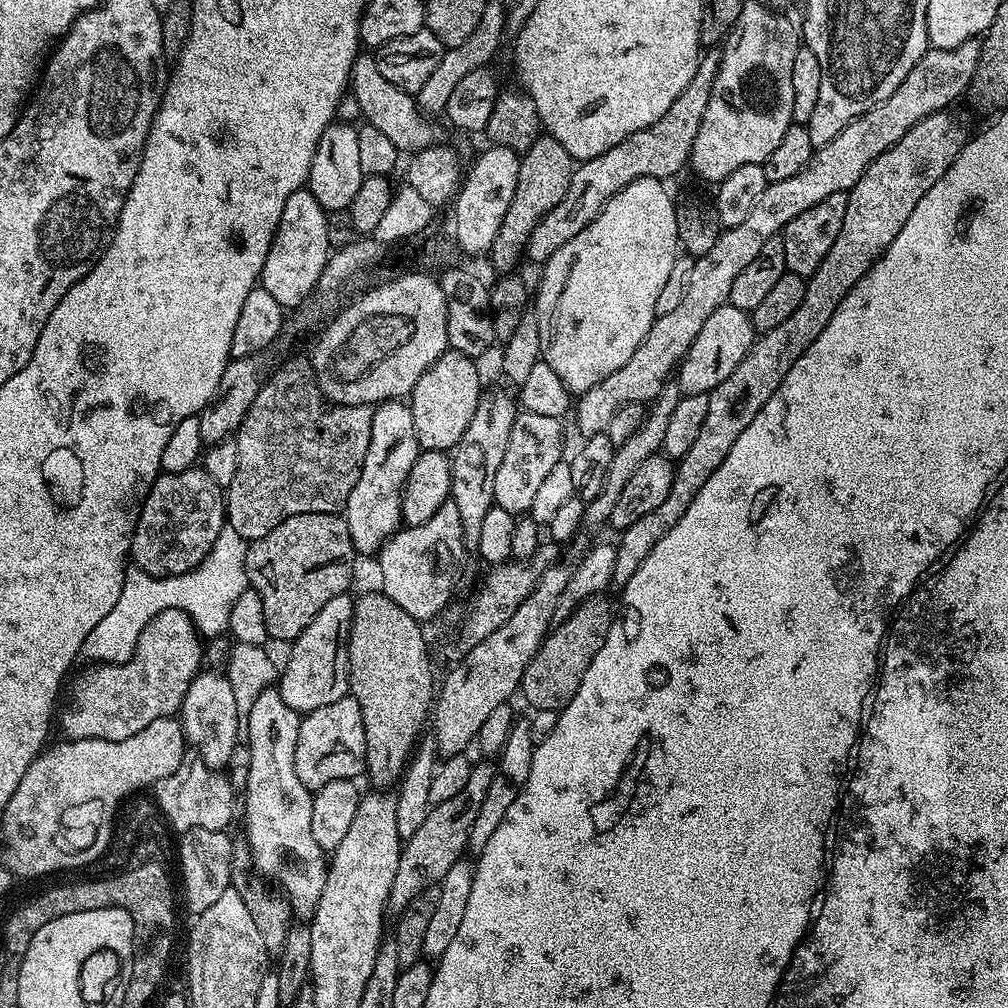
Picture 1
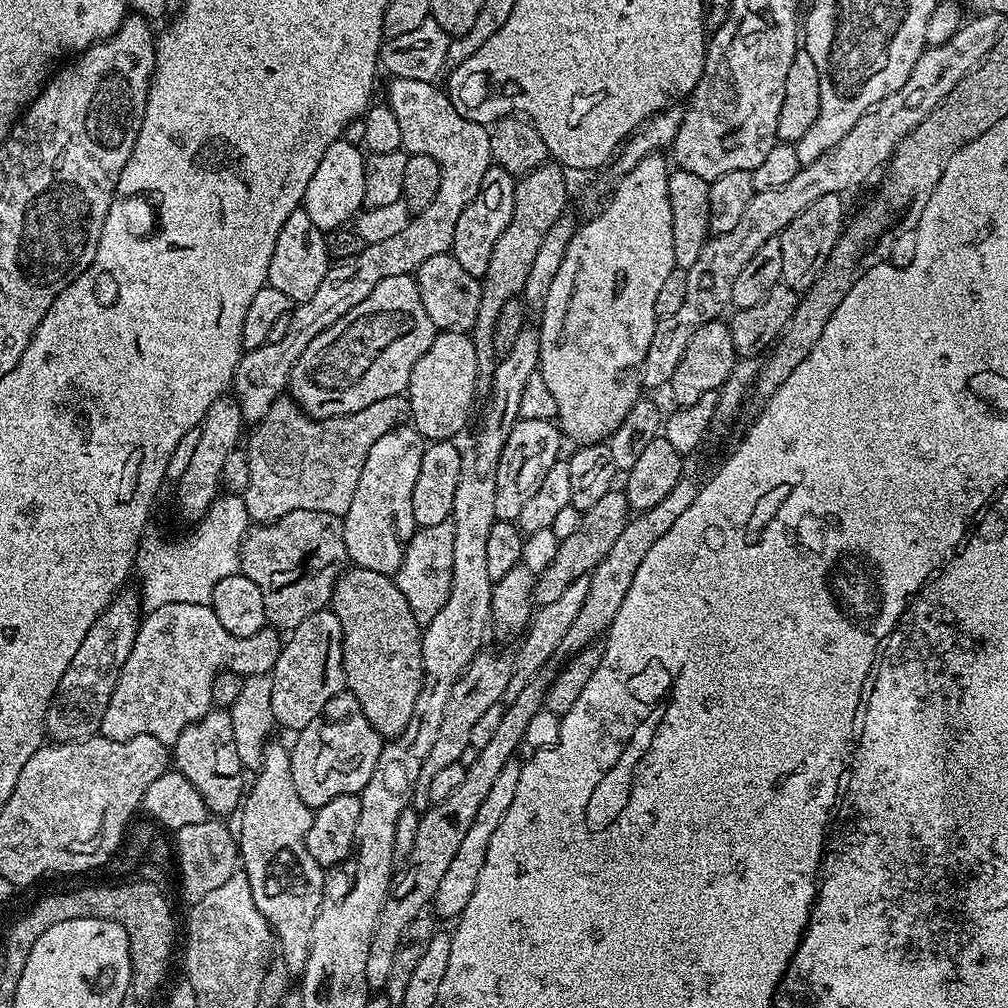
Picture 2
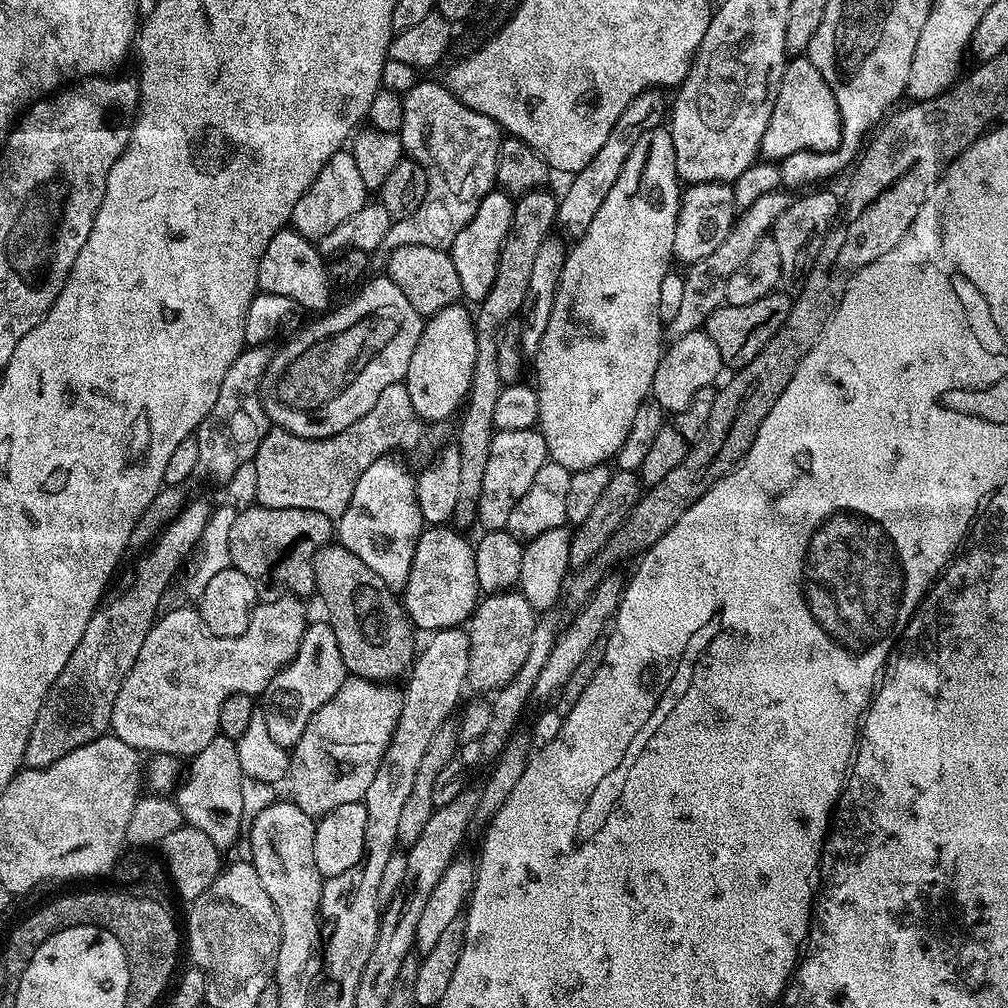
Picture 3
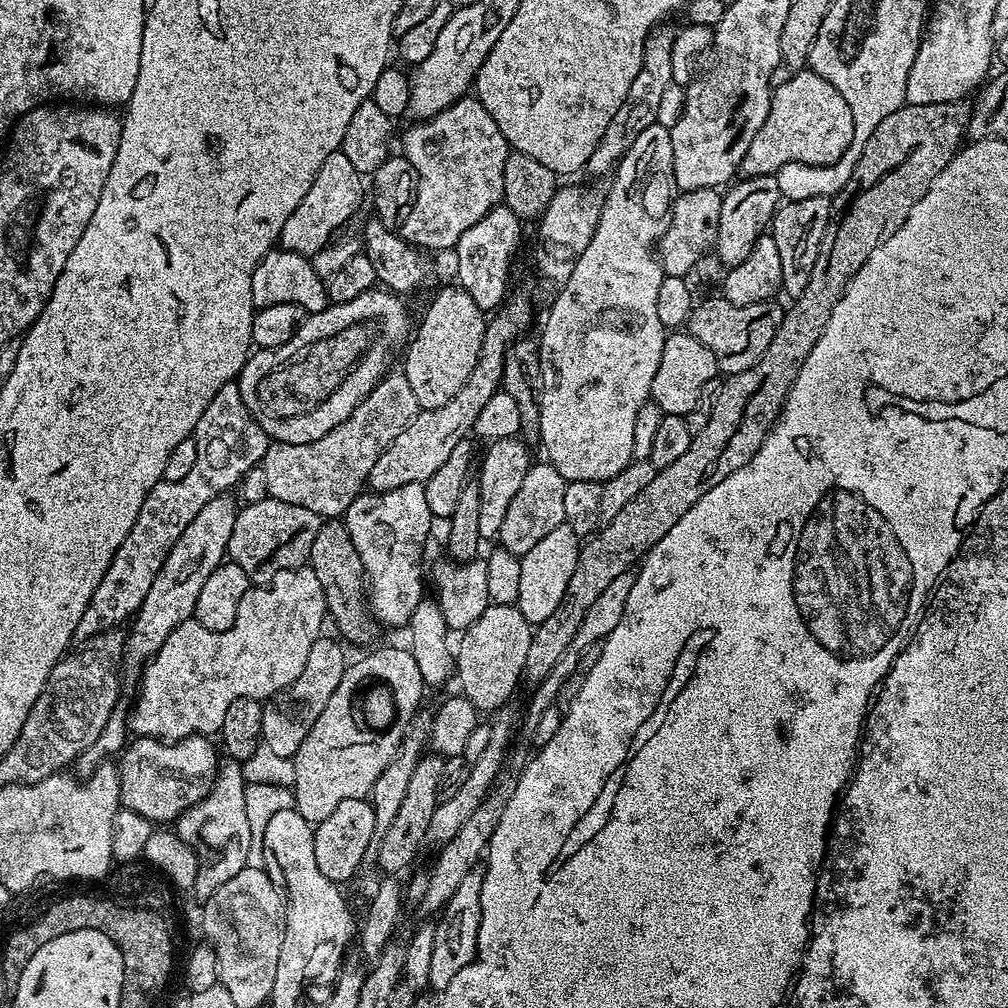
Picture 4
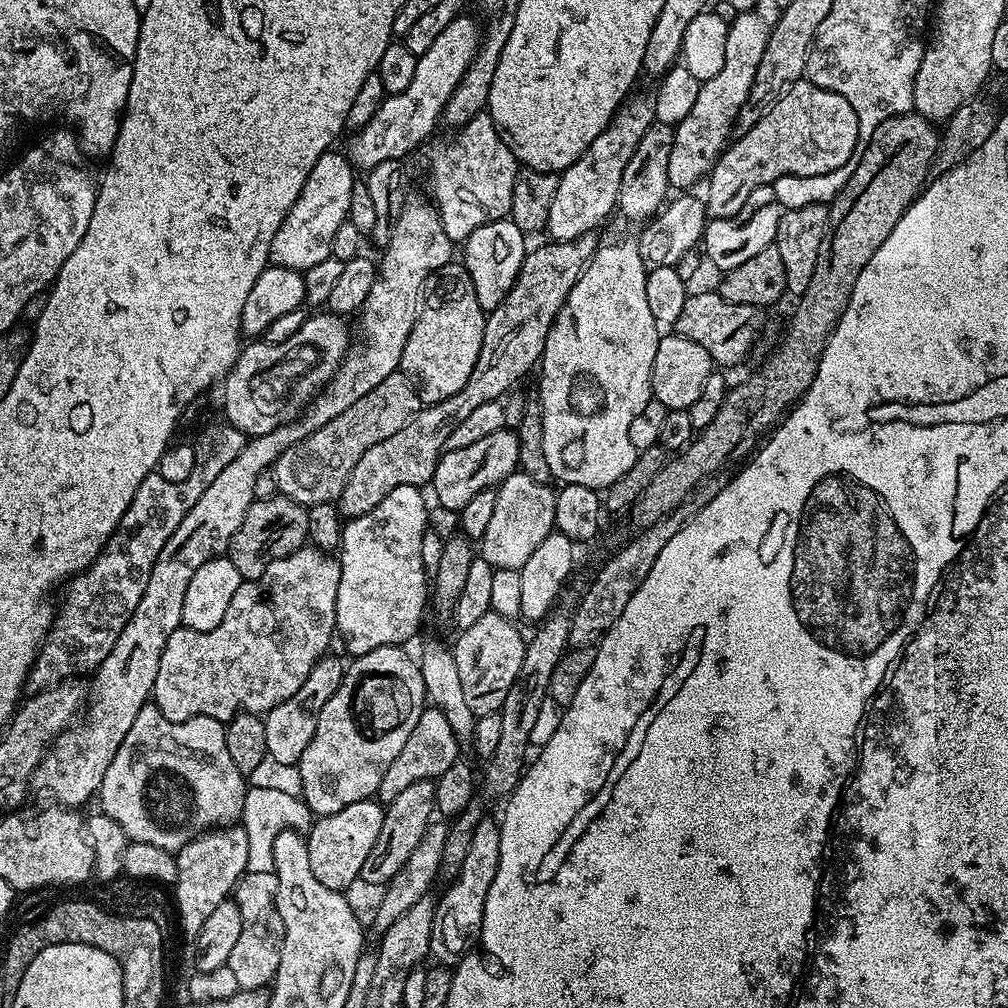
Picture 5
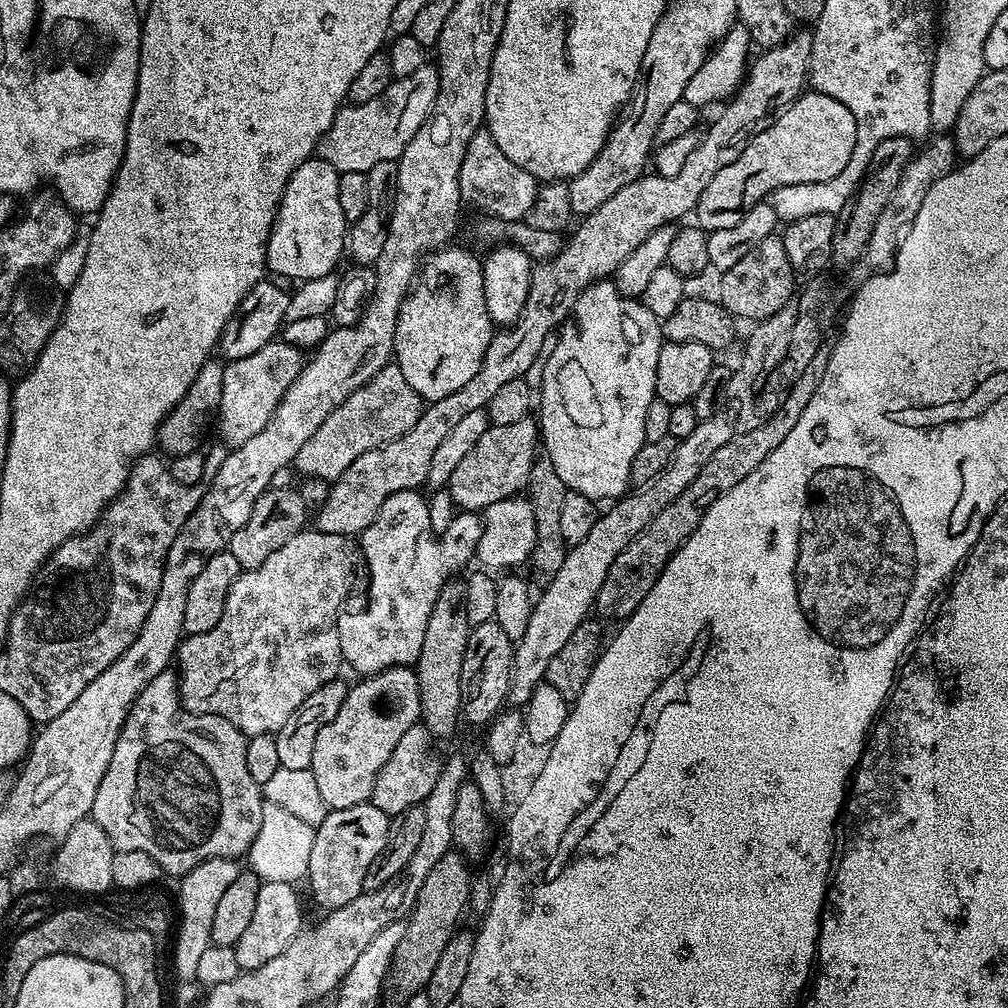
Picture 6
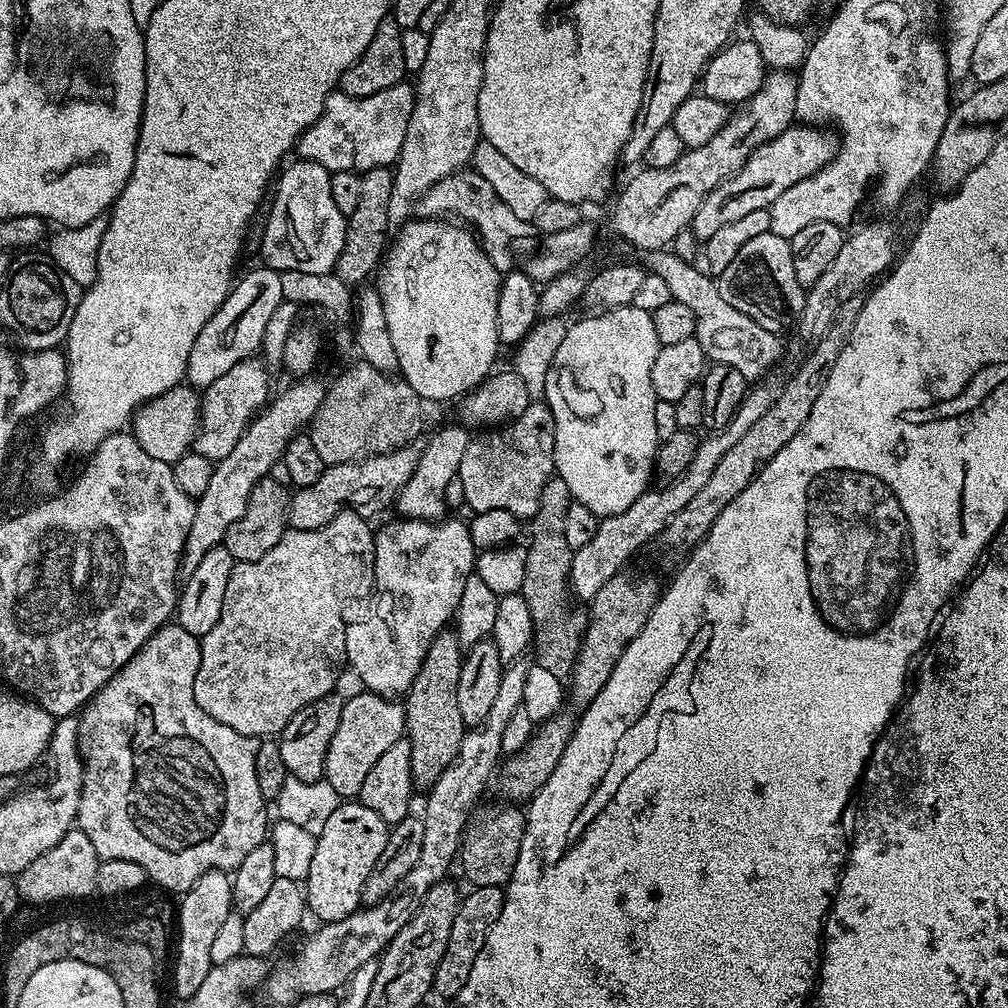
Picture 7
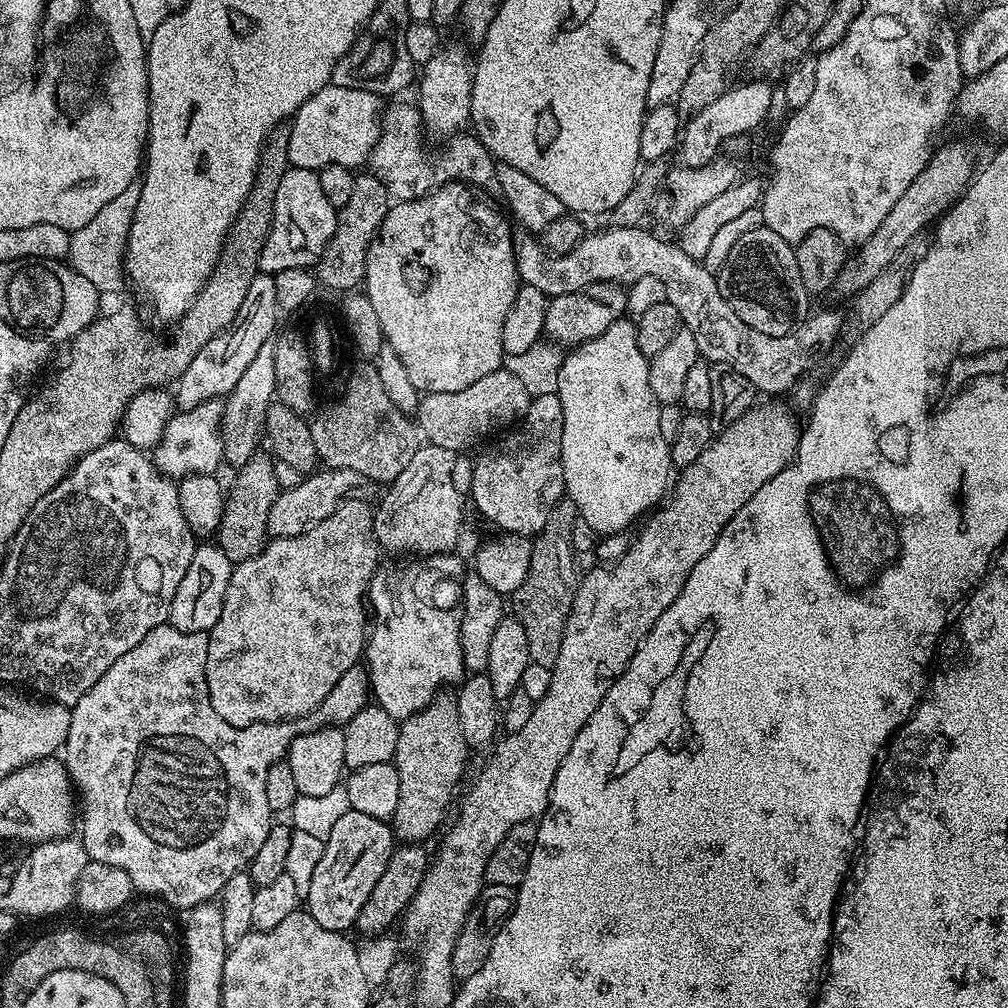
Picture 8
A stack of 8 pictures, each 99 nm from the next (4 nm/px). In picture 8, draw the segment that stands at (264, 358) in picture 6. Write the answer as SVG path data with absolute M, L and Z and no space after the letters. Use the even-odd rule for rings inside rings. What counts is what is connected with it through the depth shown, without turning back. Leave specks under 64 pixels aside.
M220 400L204 402L194 410L177 411L165 427L164 437L156 444L150 459L156 469L169 478L183 478L219 473L224 459L224 436L220 432L220 420L224 416L224 406Z

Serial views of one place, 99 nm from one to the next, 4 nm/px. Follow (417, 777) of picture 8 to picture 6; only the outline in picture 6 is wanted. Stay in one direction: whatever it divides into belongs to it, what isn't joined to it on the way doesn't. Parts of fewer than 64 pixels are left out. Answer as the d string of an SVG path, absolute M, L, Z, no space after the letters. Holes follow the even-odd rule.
M463 579L447 580L438 590L434 610L426 621L426 634L422 637L422 654L418 654L414 671L420 683L420 720L433 737L448 736L456 728L456 716L461 715L460 679L462 662L466 654L466 642L470 625L466 618L467 583Z

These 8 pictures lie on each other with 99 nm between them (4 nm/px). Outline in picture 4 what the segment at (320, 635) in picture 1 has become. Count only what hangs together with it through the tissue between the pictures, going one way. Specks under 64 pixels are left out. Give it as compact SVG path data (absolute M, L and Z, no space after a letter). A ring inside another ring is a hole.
M328 634L321 635L314 646L310 646L310 655L306 657L302 674L298 674L295 682L263 705L260 740L274 753L295 757L298 746L302 746L302 738L310 734L310 726L318 722L318 714L322 714L326 702L330 702L330 694L338 690L346 659L344 660L345 645L339 639L336 640L331 640Z

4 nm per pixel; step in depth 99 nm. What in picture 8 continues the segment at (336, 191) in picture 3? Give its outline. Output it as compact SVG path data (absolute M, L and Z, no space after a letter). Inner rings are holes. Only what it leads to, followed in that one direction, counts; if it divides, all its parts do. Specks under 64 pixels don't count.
M289 167L288 172L282 174L278 198L274 198L274 222L266 246L262 246L260 272L275 274L287 269L311 269L334 234L337 215L338 209L322 191L319 171Z

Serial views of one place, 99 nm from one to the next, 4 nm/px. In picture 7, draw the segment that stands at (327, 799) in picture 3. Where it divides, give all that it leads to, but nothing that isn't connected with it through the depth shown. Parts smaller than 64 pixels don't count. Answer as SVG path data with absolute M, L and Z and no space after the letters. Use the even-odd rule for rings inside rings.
M360 690L357 696L349 695L342 706L342 719L338 721L338 730L334 730L334 738L330 740L330 750L326 752L324 780L331 784L340 798L359 797L362 782L365 781L366 774L370 774L374 762L378 762L378 758L382 758L382 754L386 754L386 750L390 750L390 746L394 746L394 742L398 742L404 735L403 703L367 690Z

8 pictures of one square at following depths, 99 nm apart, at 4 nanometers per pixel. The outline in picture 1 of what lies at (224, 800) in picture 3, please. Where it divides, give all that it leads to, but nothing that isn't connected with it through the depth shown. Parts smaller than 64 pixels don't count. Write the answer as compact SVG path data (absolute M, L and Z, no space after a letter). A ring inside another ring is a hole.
M202 670L188 683L186 698L180 703L178 719L184 728L184 739L197 748L199 759L206 766L217 770L227 769L236 752L236 739L242 736L239 728L237 699L234 698L230 682L219 671Z

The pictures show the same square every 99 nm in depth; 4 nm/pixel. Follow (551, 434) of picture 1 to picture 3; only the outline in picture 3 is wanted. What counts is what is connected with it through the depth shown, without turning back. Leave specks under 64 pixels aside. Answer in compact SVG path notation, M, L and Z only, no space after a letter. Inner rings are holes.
M536 428L497 431L490 442L490 462L482 478L482 494L478 505L478 524L484 532L507 529L510 512L515 504L530 490L538 470L549 459L544 435Z

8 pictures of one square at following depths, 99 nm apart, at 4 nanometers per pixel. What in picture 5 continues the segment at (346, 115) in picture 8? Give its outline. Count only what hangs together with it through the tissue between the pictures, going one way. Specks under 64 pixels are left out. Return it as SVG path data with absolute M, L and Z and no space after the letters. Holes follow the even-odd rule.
M461 14L442 30L434 46L416 58L414 82L406 86L402 94L385 95L380 109L366 122L366 126L355 133L356 136L346 147L347 155L357 169L367 170L378 166L378 162L404 160L407 152L412 152L432 131L436 123L441 123L446 102L450 102L450 94L462 82L470 62L476 57L482 39L482 24L479 19Z

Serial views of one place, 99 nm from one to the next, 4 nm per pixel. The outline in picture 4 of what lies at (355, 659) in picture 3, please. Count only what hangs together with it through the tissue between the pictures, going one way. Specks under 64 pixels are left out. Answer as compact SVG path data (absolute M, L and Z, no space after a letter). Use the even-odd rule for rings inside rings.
M328 518L321 523L318 534L314 537L314 546L310 546L308 564L314 574L318 574L318 582L322 582L328 616L336 619L336 628L341 632L339 635L349 645L366 643L372 636L368 629L370 609L366 603L366 577L362 560L358 558L358 550L343 519Z

